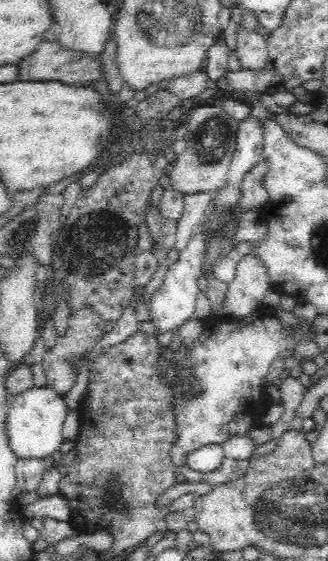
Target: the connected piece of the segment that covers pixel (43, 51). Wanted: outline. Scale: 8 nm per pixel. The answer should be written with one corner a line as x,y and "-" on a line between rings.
42,41
28,57
18,61
18,81
57,81
88,84
99,79
101,66
88,60
74,60
56,42

